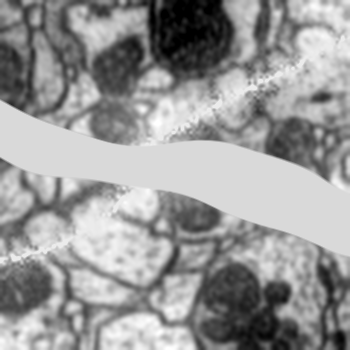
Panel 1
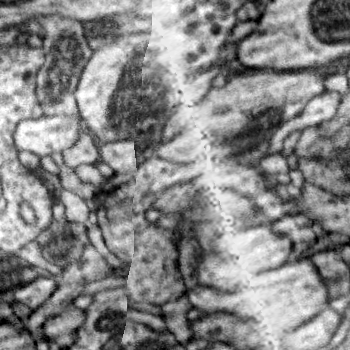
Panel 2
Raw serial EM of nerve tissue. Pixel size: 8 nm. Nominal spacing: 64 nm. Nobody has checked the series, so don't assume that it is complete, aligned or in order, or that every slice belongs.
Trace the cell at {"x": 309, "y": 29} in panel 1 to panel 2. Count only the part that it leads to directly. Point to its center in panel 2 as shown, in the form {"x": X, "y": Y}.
{"x": 51, "y": 136}

